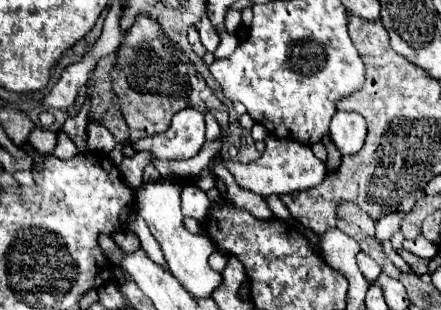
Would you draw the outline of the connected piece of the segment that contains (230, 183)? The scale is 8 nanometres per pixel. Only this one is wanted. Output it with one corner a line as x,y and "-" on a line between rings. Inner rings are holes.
212,162
212,172
226,184
226,200
230,200
232,204
236,204
236,208
242,208
242,210
248,210
254,218
262,220
262,218
272,218
272,212
270,208
266,206
264,198
250,192
250,190
244,190
236,184
234,176
220,164
220,162

